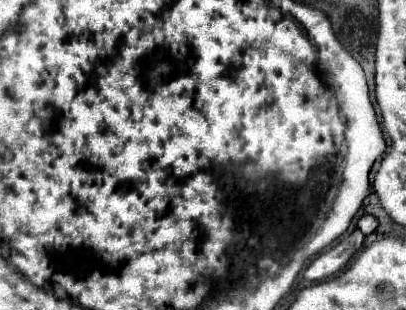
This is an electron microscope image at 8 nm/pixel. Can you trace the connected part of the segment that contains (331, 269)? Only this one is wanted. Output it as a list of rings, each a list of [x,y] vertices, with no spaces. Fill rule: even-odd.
[[[354,229],[346,239],[342,239],[338,245],[334,245],[332,249],[320,253],[304,271],[304,279],[306,281],[322,281],[332,277],[334,273],[338,273],[348,259],[362,247],[364,243],[364,235]]]

